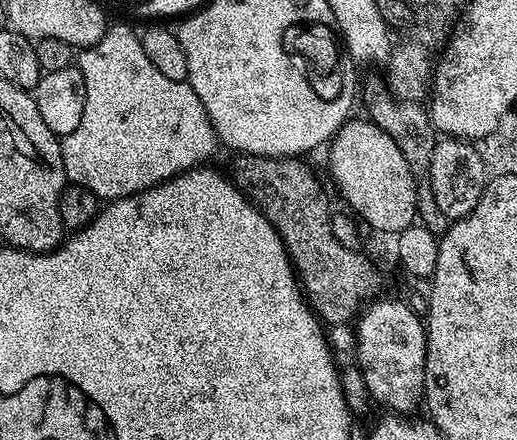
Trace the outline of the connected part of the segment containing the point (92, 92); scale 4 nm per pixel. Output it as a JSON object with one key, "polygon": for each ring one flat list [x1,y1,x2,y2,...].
{"polygon":[[111,23,98,44,93,48,83,48,77,53,76,66,84,74,84,90,86,91,84,115,80,117,80,126,76,126,76,130,72,130,72,134,61,137,64,170,69,183,88,186,88,190,92,190,92,194,96,194,99,201,109,202,128,198,149,188,154,188,158,184,163,184,164,181,178,176,181,172,186,172,189,168,205,165,209,161,206,159,213,154,214,148,219,147,218,135,214,132,212,122,204,110,204,102,200,102,200,98,196,98,196,90,192,90,192,86,186,80,173,80,167,78,165,74,160,74,160,70,156,70,156,66,152,66,148,54,144,54,141,35,137,31,134,33,128,25]]}

